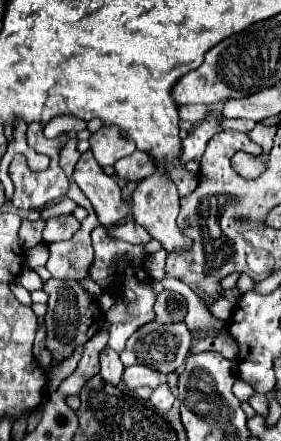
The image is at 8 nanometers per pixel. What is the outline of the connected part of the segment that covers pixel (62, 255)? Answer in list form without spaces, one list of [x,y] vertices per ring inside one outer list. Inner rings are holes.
[[[71,179],[67,197],[71,197],[81,207],[85,207],[89,211],[89,215],[87,215],[87,219],[81,221],[81,229],[77,231],[77,235],[73,239],[49,245],[51,257],[45,267],[57,279],[81,279],[81,277],[87,277],[87,269],[93,263],[93,247],[91,247],[89,233],[99,225],[99,219],[97,219],[93,207],[89,205],[87,197],[73,183],[73,179]]]

